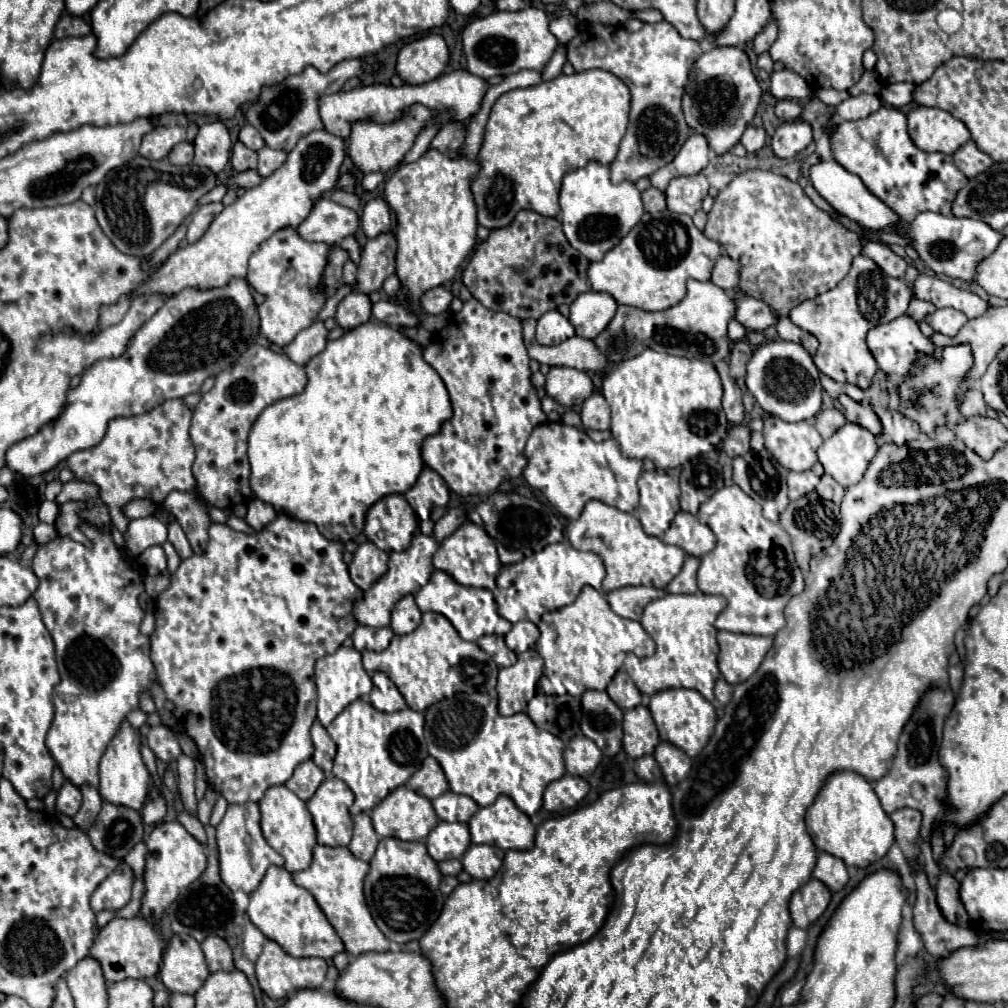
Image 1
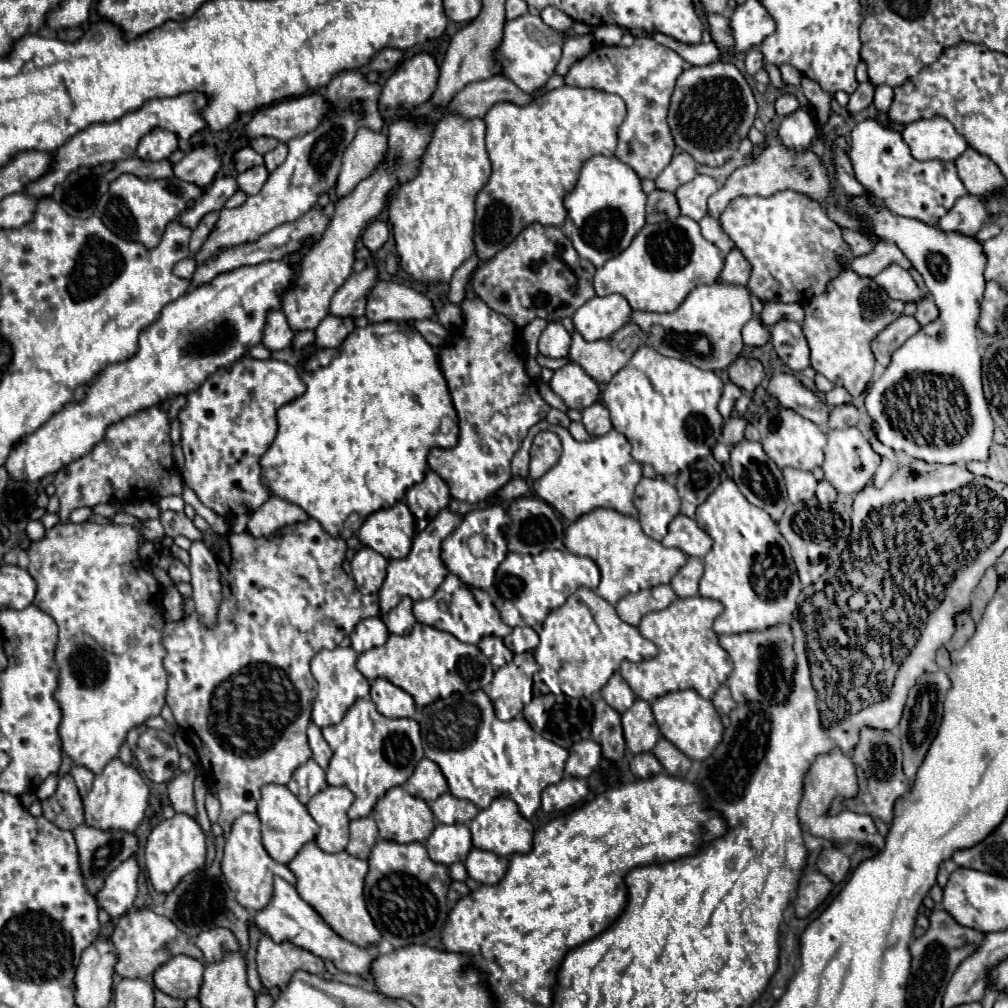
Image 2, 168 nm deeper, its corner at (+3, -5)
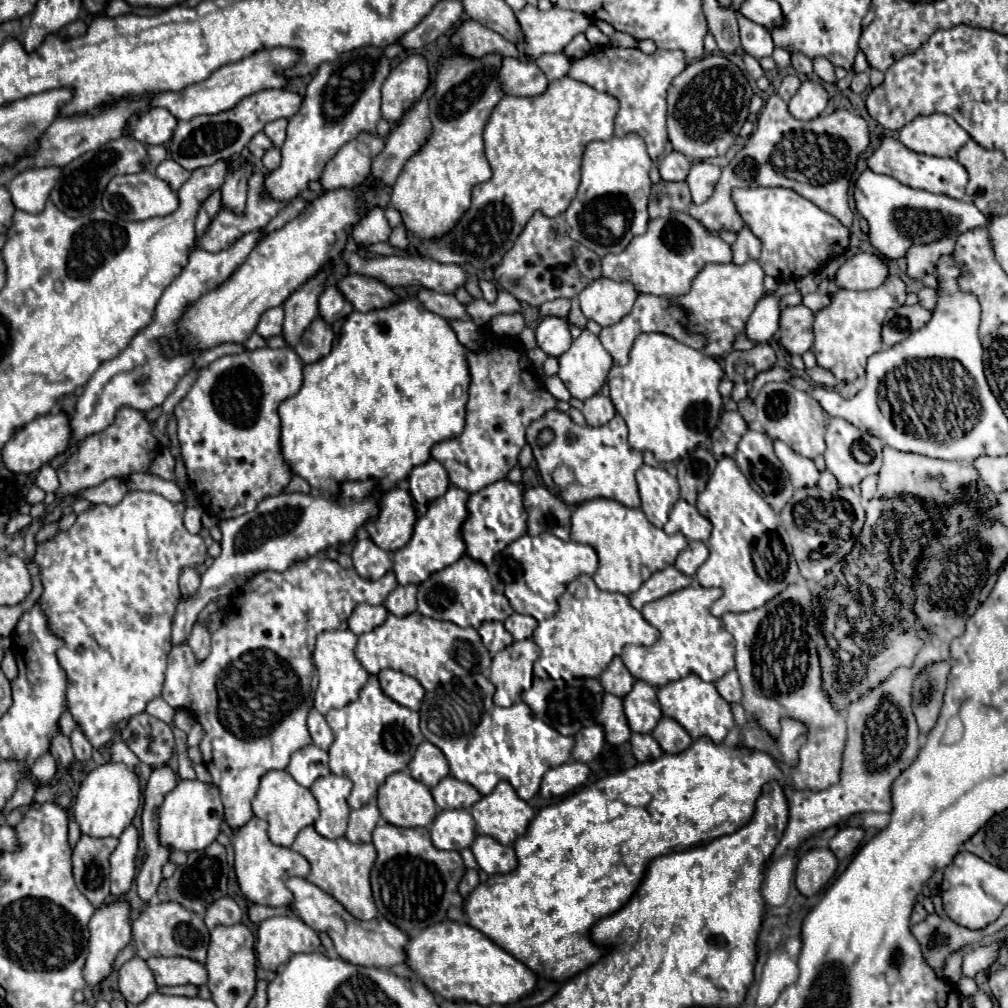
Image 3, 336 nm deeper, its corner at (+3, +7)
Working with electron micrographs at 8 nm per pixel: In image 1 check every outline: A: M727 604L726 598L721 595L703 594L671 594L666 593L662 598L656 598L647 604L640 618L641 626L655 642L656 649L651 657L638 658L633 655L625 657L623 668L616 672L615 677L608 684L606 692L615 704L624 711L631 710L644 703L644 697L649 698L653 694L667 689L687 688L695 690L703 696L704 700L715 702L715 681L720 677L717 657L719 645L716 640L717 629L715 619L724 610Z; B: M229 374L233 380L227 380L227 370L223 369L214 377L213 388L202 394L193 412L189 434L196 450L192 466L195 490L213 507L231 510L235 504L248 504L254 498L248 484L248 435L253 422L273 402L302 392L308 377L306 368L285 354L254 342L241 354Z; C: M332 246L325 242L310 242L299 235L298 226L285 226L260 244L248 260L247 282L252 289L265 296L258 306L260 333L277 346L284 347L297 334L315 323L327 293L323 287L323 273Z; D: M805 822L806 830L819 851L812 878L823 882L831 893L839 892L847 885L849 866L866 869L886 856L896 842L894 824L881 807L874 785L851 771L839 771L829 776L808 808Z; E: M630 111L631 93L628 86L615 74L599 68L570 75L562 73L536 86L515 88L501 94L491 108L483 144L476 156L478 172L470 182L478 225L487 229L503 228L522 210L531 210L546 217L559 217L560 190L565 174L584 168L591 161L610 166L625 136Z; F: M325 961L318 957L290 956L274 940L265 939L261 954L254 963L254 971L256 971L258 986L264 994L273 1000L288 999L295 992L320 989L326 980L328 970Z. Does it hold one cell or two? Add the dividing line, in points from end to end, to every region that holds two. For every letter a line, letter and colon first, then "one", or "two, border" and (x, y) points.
A: two, border (623, 667), (635, 687), (644, 696)
B: one
C: one
D: two, border (819, 852), (821, 850), (826, 851), (838, 857), (847, 867)
E: one
F: one

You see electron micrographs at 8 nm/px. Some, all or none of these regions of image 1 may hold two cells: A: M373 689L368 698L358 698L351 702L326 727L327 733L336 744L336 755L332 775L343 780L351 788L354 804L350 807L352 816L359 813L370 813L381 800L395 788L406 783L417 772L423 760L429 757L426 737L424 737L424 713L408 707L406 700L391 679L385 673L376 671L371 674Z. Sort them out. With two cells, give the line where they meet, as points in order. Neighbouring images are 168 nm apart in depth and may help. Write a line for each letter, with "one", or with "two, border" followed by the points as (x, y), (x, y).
A: two, border (368, 698), (370, 703), (379, 711), (392, 712), (405, 706), (407, 707)

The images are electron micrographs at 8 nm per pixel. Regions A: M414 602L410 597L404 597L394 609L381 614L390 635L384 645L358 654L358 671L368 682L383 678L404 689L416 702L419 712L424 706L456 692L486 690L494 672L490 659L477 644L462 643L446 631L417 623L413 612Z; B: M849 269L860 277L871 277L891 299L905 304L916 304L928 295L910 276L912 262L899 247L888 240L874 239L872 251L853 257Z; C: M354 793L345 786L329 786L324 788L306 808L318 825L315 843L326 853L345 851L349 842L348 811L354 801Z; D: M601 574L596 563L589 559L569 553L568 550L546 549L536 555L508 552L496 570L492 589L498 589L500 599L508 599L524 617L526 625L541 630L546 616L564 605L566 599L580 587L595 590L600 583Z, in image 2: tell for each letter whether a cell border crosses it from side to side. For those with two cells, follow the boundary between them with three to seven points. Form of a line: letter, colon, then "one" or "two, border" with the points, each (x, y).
A: two, border (416, 622), (406, 634), (390, 634)
B: two, border (908, 272), (896, 263), (891, 262), (871, 278)
C: one
D: one

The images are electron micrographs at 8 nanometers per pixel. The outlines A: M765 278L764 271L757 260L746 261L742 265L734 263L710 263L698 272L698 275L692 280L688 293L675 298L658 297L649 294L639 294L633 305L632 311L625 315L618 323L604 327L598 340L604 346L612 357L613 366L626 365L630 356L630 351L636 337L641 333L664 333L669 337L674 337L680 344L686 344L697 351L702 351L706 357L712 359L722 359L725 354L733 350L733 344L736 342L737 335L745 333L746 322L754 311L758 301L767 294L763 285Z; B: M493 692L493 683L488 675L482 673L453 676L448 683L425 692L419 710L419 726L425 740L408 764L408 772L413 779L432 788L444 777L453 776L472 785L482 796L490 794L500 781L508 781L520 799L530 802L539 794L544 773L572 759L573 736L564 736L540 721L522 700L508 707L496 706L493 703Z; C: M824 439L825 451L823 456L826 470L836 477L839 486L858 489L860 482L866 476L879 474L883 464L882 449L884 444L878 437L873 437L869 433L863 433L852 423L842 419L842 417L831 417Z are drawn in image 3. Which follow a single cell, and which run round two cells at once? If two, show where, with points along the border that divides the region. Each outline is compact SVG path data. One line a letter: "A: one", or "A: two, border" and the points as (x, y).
A: two, border (671, 298), (670, 301), (683, 311), (683, 325), (705, 339), (701, 350)
B: two, border (425, 740), (431, 742), (443, 754), (448, 764), (449, 775)
C: one

